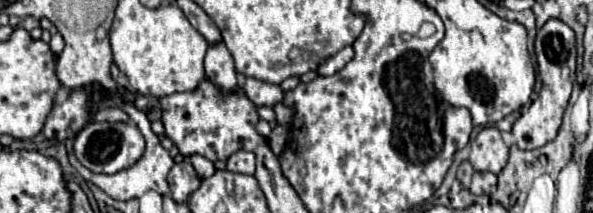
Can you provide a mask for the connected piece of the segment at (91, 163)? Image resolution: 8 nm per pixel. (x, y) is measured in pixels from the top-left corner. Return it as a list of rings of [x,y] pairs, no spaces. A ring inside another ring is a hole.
[[[90,122],[90,126],[86,126],[86,130],[74,138],[74,154],[92,172],[116,174],[134,166],[136,160],[144,154],[144,136],[134,122]]]

